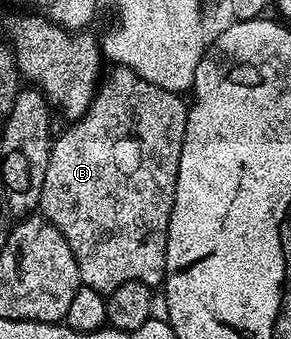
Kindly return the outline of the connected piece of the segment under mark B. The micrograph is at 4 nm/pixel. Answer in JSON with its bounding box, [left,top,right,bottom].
[39,65,189,293]

